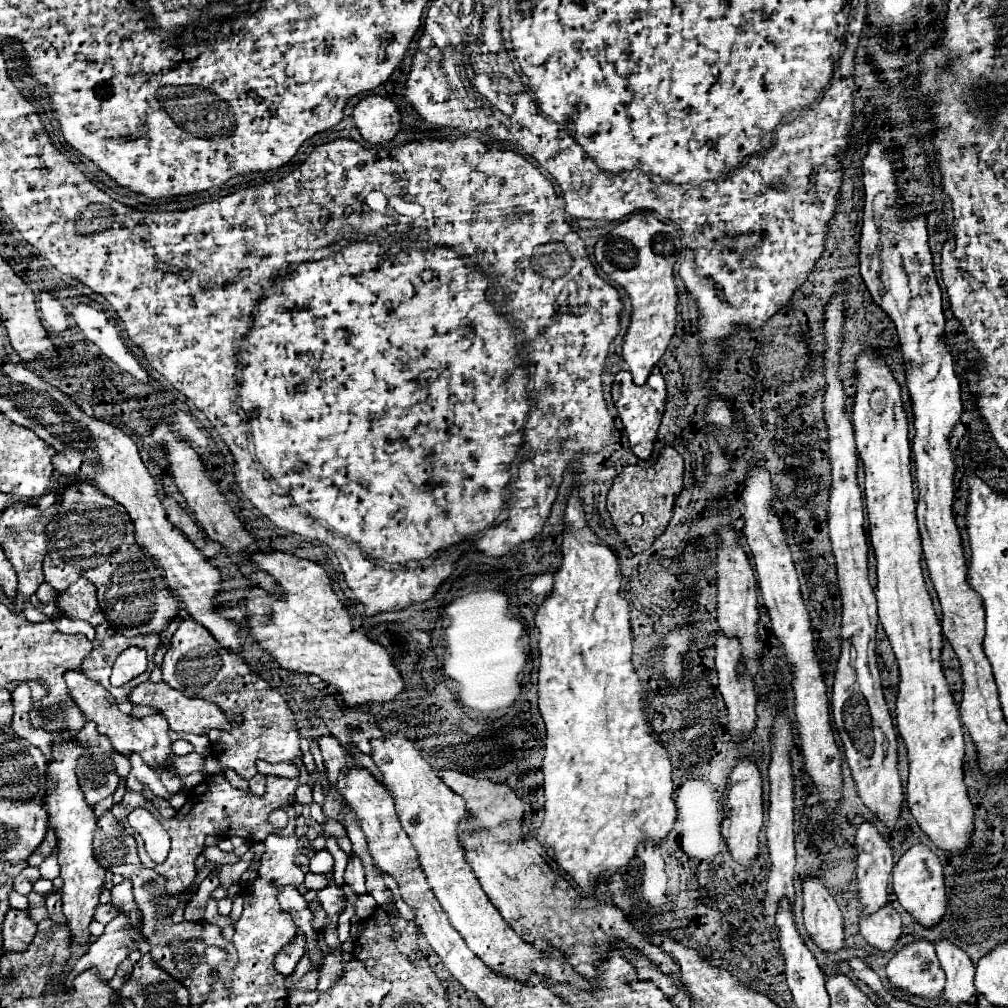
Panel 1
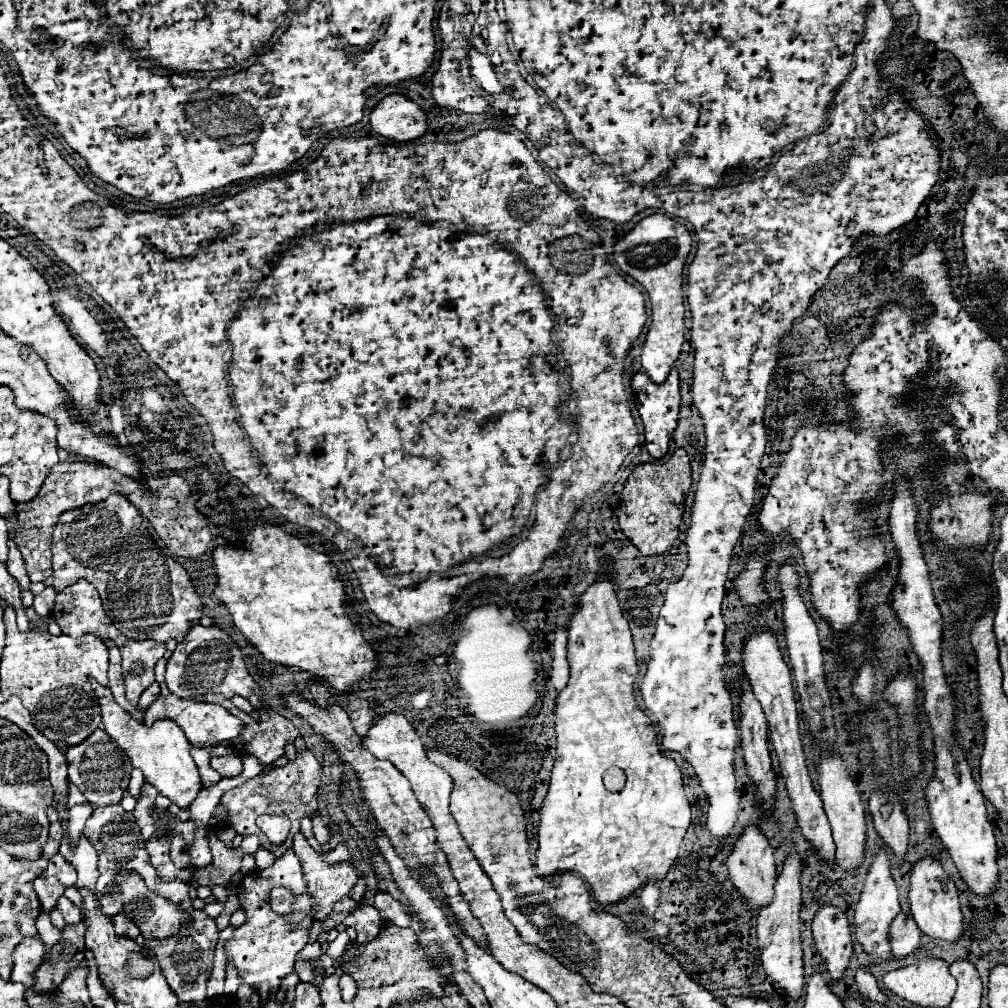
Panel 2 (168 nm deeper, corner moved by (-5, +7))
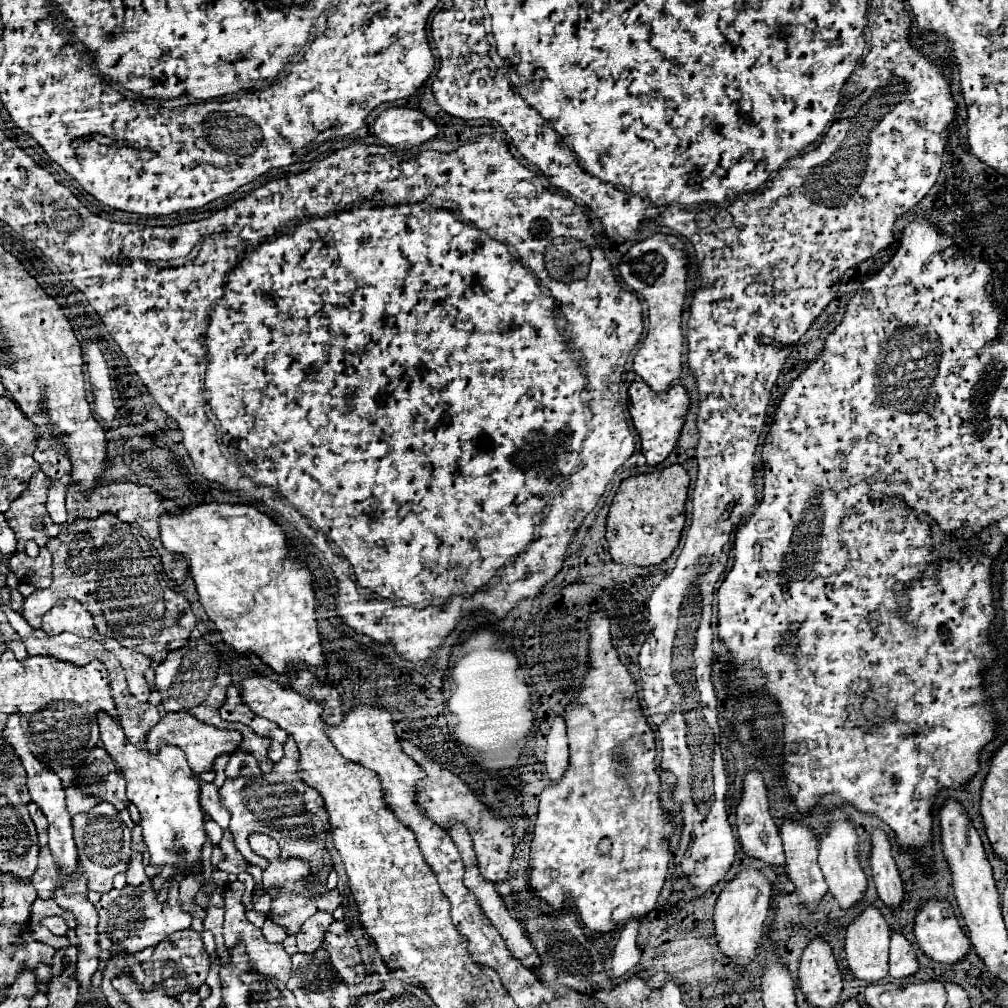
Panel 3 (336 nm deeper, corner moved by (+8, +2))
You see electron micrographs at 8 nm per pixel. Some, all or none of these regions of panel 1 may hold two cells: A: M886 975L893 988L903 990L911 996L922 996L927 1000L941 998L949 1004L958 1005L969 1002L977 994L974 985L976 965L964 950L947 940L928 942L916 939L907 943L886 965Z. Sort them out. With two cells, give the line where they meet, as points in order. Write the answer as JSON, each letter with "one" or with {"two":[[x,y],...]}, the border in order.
{"A":{"two":[[934,943],[940,968],[945,974],[941,997]]}}

